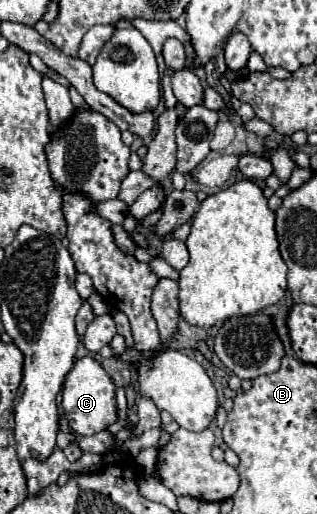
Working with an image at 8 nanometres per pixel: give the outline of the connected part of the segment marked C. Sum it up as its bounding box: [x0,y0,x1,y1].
[63,358,117,436]

